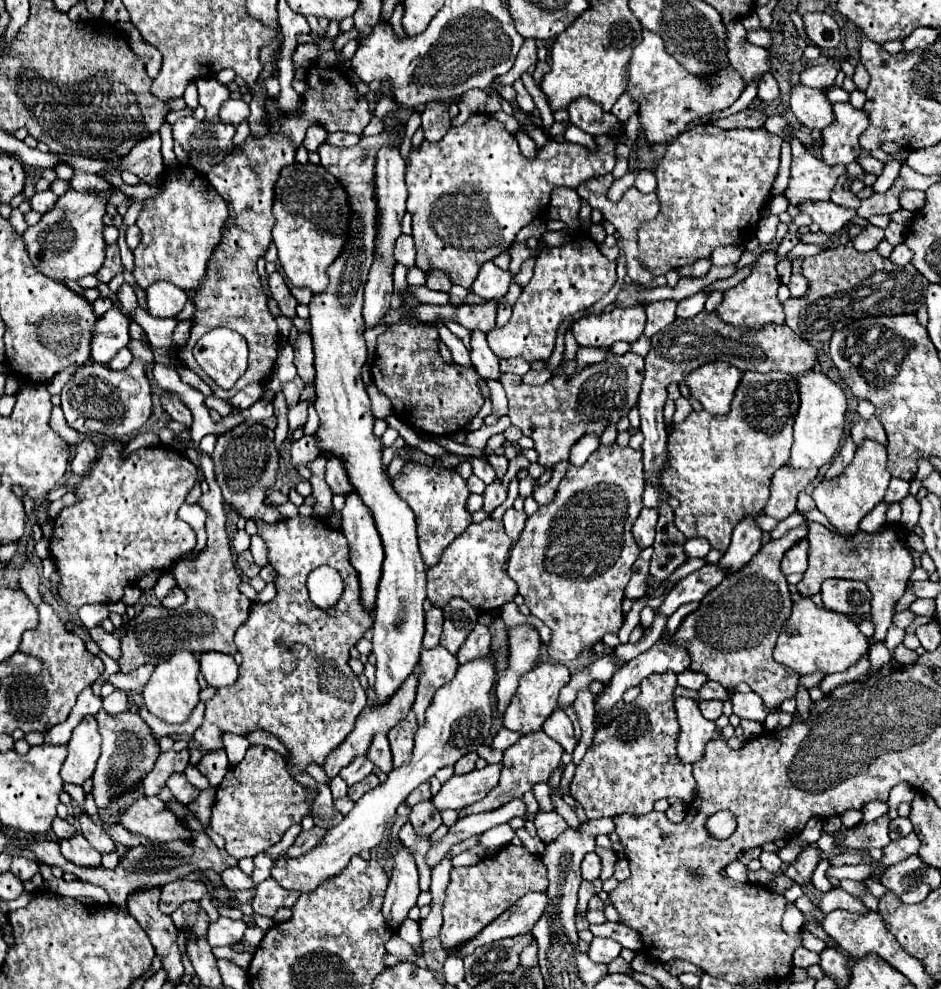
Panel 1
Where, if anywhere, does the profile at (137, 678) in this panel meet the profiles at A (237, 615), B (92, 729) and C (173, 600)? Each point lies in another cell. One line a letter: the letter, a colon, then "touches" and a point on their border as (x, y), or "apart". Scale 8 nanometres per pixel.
A: touches (137, 668)
B: apart
C: apart

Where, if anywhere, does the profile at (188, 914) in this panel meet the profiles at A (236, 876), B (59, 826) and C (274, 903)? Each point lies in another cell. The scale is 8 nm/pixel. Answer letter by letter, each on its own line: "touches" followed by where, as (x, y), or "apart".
A: apart
B: apart
C: apart

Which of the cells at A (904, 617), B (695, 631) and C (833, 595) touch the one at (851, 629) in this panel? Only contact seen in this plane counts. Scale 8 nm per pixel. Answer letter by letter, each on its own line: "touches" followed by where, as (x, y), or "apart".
A: apart
B: touches (776, 641)
C: touches (835, 611)

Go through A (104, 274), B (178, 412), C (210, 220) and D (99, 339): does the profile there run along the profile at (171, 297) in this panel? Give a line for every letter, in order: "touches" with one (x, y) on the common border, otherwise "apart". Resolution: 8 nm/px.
A: apart
B: apart
C: touches (169, 282)
D: apart

